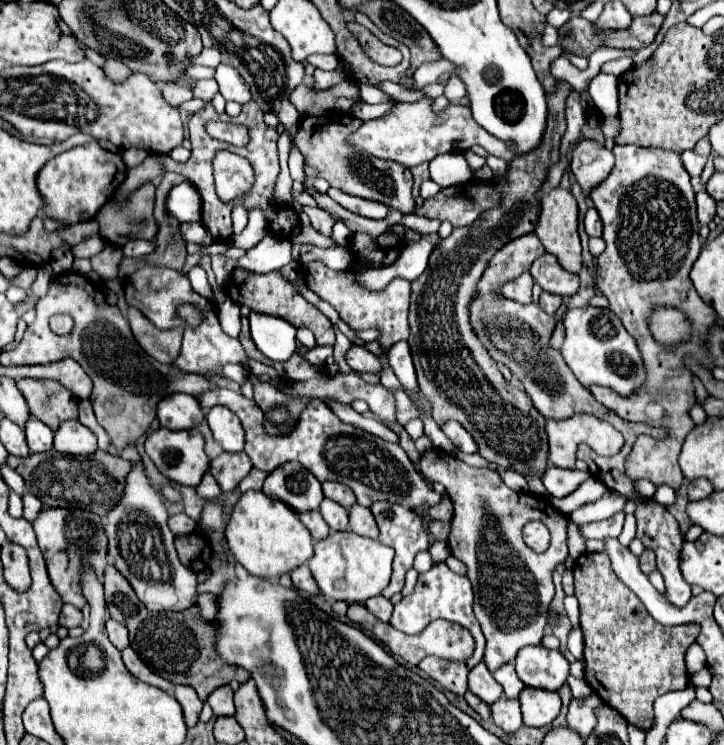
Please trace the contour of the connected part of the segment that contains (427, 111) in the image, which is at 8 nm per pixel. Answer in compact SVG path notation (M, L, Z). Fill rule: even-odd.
M421 97L421 101L417 101L417 103L397 103L383 117L365 121L351 135L351 141L353 141L353 145L365 149L367 153L371 153L375 157L397 161L405 167L413 167L413 165L431 161L439 153L459 153L459 151L463 153L463 151L471 149L473 145L481 145L483 149L487 149L487 153L497 155L497 157L505 159L507 163L513 159L513 153L509 151L509 147L503 141L495 139L485 129L481 129L481 125L475 123L471 109L467 105L447 105L447 109L443 113L435 115L431 111L431 99L425 99L425 97Z

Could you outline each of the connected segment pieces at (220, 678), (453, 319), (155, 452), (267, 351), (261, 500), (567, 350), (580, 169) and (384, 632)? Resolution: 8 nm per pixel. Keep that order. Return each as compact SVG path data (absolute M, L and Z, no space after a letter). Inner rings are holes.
M113 565L105 567L103 577L105 603L111 619L123 623L129 629L131 647L145 661L145 665L153 669L153 673L165 677L175 685L193 687L201 701L205 701L217 687L223 687L233 679L237 679L239 683L245 683L249 679L249 673L245 669L225 665L219 659L215 651L215 623L203 621L199 613L151 613L137 599L129 581Z
M567 83L557 85L557 93L547 95L549 105L549 117L547 117L547 129L541 145L529 153L513 159L507 167L507 173L503 179L491 179L489 185L501 193L501 205L487 209L481 213L481 217L461 229L453 229L453 233L441 241L441 245L433 251L429 257L429 267L421 277L411 281L411 307L409 307L409 325L411 325L411 351L413 351L413 363L417 373L417 383L423 395L429 399L433 407L433 419L439 421L439 427L445 421L459 421L477 441L481 457L485 457L491 463L497 463L503 469L515 469L521 471L523 467L531 467L537 473L545 469L547 463L547 435L545 435L545 419L543 415L533 407L531 399L525 395L525 391L513 389L501 375L497 363L489 357L487 349L481 345L481 341L473 335L473 329L469 325L469 301L477 289L477 281L481 279L481 273L485 271L485 265L489 265L493 253L507 245L509 241L527 235L535 229L537 217L539 217L539 199L537 193L543 187L547 179L547 171L553 163L559 161L559 145L561 137L565 133L565 99L569 95L571 87Z
M157 429L147 437L145 443L145 451L147 455L153 459L153 463L159 467L159 471L179 483L179 485L189 485L189 487L197 487L203 479L203 475L209 469L209 457L205 453L205 439L197 429L189 429L189 431L169 431L169 429Z
M251 311L249 325L253 343L267 359L283 363L289 361L291 355L297 351L297 329L285 323L281 317Z
M247 491L231 509L225 537L231 557L241 563L251 575L275 579L293 571L313 557L313 539L309 529L299 521L297 513L283 501L269 499L261 491Z
M569 309L563 317L563 327L565 341L561 345L561 355L569 369L577 375L577 381L581 381L581 385L603 385L611 387L621 395L631 395L635 389L641 387L641 383L645 381L645 369L641 363L639 349L611 309Z
M581 139L575 145L571 169L587 197L589 197L589 189L599 185L611 173L613 163L615 163L613 153L595 139Z
M349 605L349 611L347 611L347 617L361 629L367 631L367 635L371 635L375 641L383 643L389 653L409 661L411 665L417 665L423 657L427 655L435 655L435 657L441 657L441 659L449 659L449 661L465 661L467 657L471 657L473 649L475 649L475 643L473 643L473 637L467 633L467 629L463 629L461 625L457 623L449 623L449 621L443 621L443 619L437 619L433 621L431 625L427 625L425 633L419 633L419 635L405 635L401 631L397 631L395 627L391 627L389 623L383 623L383 621L377 621L377 617L373 617L373 613L369 613L365 609L365 605Z

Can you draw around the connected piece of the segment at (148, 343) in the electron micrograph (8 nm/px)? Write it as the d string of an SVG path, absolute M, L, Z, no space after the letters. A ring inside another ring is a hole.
M127 307L127 321L131 325L131 331L137 339L137 343L143 347L147 355L161 363L173 363L177 353L181 351L181 329L171 329L171 331L161 331L153 327L151 321L143 313L139 313L133 307Z

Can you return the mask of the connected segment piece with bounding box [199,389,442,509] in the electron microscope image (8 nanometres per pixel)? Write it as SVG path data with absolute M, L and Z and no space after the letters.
M217 389L199 397L203 411L213 405L229 407L245 427L245 453L251 457L253 467L271 473L275 467L287 461L299 461L307 469L315 473L319 481L337 481L353 489L357 503L369 507L373 501L395 501L407 505L409 509L419 509L423 505L437 505L442 495L437 495L431 485L423 479L423 475L409 461L407 453L397 445L383 441L363 429L357 429L349 423L343 423L327 403L313 399L301 413L301 421L293 433L285 437L273 437L265 433L263 427L263 411L253 399L245 399L243 395Z

